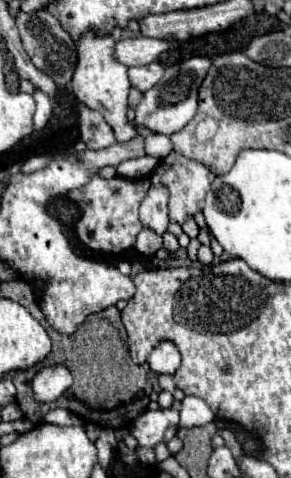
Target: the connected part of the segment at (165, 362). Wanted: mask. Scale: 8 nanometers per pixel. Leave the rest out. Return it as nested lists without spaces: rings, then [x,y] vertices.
[[[162,341],[148,357],[148,365],[156,375],[174,375],[180,367],[180,353],[170,341]]]

